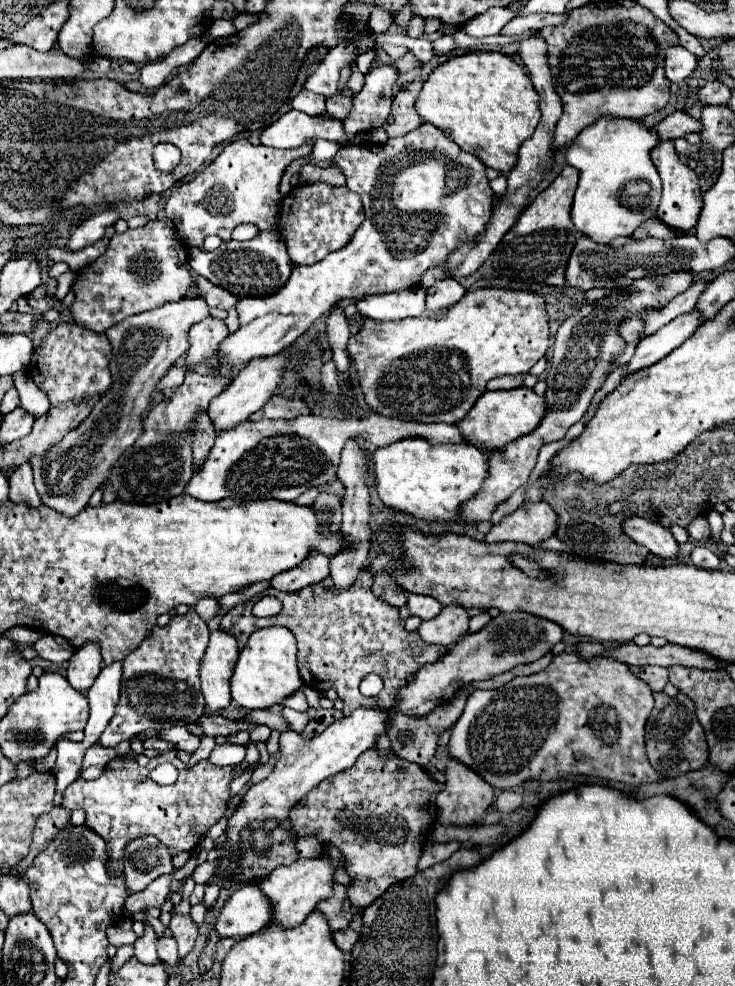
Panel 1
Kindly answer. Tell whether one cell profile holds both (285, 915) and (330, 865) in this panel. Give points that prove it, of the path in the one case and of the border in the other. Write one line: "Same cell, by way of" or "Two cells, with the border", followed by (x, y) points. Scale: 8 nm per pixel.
Same cell, by way of (284, 906)

